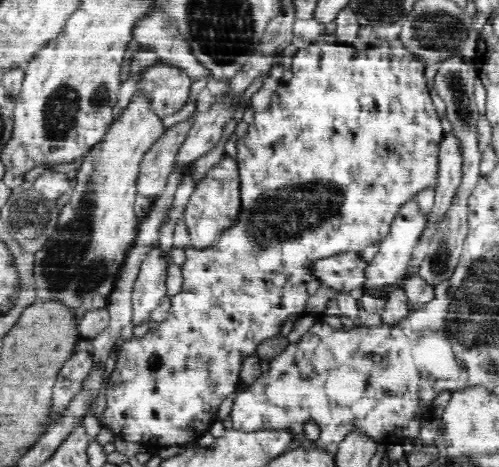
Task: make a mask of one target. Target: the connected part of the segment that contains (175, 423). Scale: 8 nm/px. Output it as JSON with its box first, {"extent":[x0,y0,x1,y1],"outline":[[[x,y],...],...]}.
{"extent":[103,34,444,446],"outline":[[[322,34],[314,39],[309,46],[297,48],[296,53],[292,57],[291,66],[293,77],[287,83],[282,83],[278,90],[274,92],[270,105],[267,109],[255,113],[254,121],[249,124],[246,134],[244,134],[242,138],[238,138],[238,141],[236,142],[236,148],[238,149],[238,159],[236,162],[239,171],[240,184],[240,186],[238,186],[238,189],[240,189],[240,211],[237,212],[236,219],[232,219],[232,222],[228,222],[228,226],[226,226],[226,228],[222,228],[222,232],[220,232],[220,236],[216,238],[216,242],[206,243],[204,246],[195,246],[195,243],[193,243],[182,249],[184,251],[184,262],[180,264],[180,268],[182,270],[182,277],[184,277],[184,280],[182,280],[182,288],[180,288],[180,292],[171,296],[169,315],[161,323],[154,325],[152,329],[148,330],[141,339],[133,338],[130,342],[126,342],[126,344],[122,347],[122,350],[118,353],[115,368],[111,374],[110,381],[107,384],[107,409],[104,413],[103,422],[104,426],[109,426],[116,435],[122,436],[122,438],[124,438],[124,440],[128,440],[128,442],[144,442],[146,446],[154,446],[154,444],[162,444],[162,446],[185,446],[188,443],[198,441],[200,435],[202,435],[204,431],[208,431],[210,425],[218,420],[218,410],[220,410],[220,404],[222,404],[224,400],[228,400],[234,392],[240,392],[240,390],[244,387],[242,380],[240,379],[240,372],[242,372],[242,364],[244,364],[244,360],[246,360],[246,358],[250,358],[250,356],[256,356],[258,354],[258,346],[260,346],[262,342],[266,342],[271,338],[280,336],[282,334],[282,326],[284,326],[288,320],[295,319],[298,315],[303,314],[306,300],[317,293],[316,290],[320,285],[318,276],[316,275],[316,264],[324,259],[334,256],[335,254],[356,250],[362,251],[375,241],[380,242],[380,240],[384,238],[384,234],[388,232],[390,222],[392,222],[392,219],[395,218],[395,213],[398,211],[401,204],[407,202],[410,198],[416,197],[420,190],[429,186],[436,187],[437,185],[439,148],[442,143],[442,139],[444,139],[444,133],[441,128],[438,113],[436,113],[429,91],[426,88],[427,80],[423,75],[425,64],[403,47],[400,40],[397,39],[393,43],[380,46],[363,47],[360,45],[341,44],[338,42],[329,44],[326,41],[326,38],[324,38],[324,34]]]}

